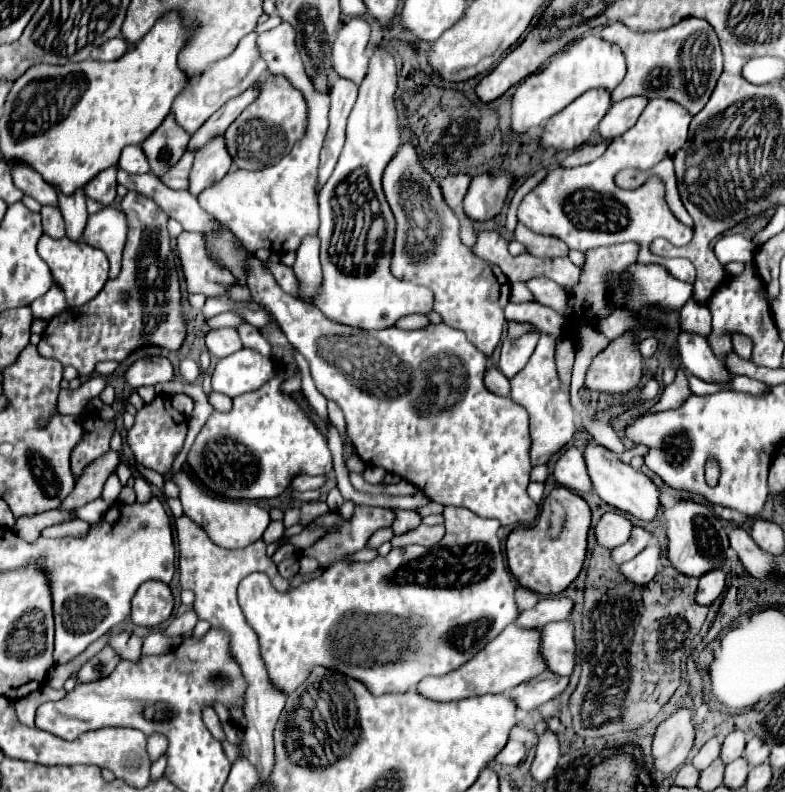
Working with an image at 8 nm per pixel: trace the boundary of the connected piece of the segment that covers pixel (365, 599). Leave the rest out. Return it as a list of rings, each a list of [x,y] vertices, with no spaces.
[[[447,506],[443,516],[447,534],[431,548],[405,546],[393,548],[387,556],[377,556],[371,562],[333,564],[321,576],[299,584],[287,594],[279,594],[263,572],[249,574],[239,584],[239,605],[259,636],[261,656],[279,690],[291,694],[309,676],[311,668],[321,664],[361,680],[375,696],[407,692],[429,674],[441,676],[461,668],[505,626],[517,620],[515,578],[503,562],[497,536],[501,524],[455,506]]]

